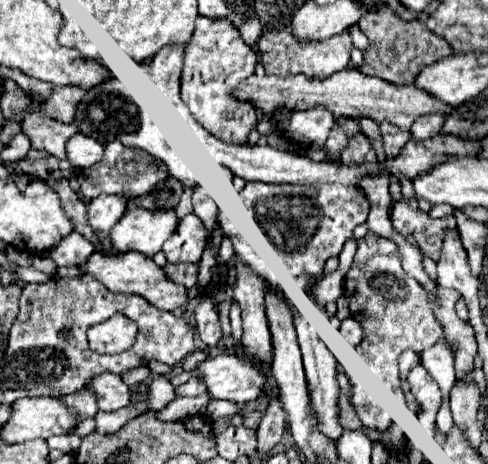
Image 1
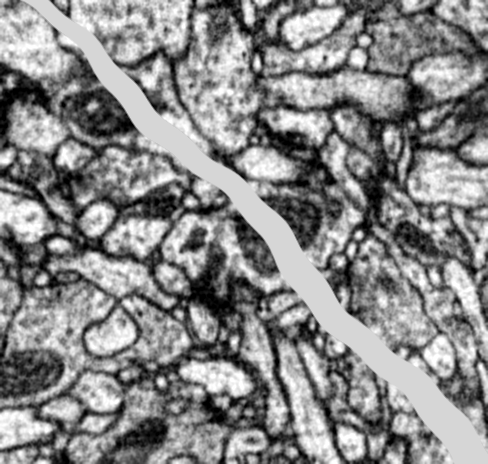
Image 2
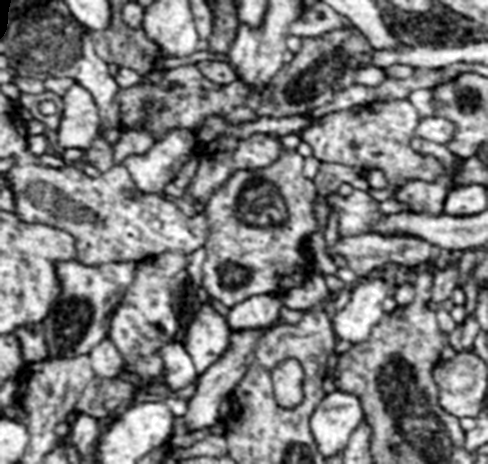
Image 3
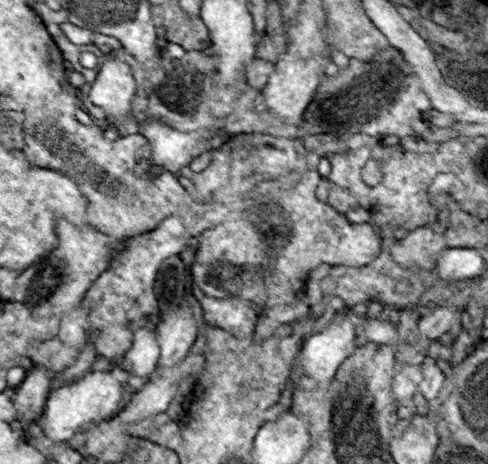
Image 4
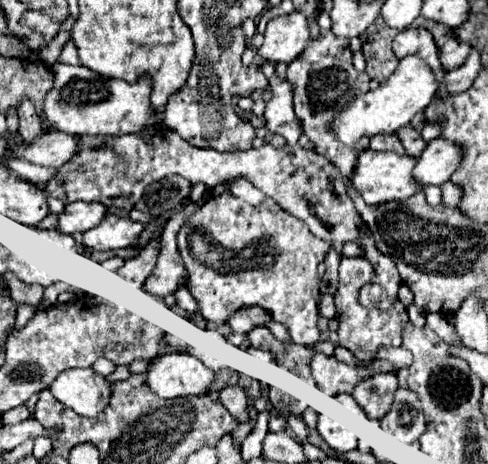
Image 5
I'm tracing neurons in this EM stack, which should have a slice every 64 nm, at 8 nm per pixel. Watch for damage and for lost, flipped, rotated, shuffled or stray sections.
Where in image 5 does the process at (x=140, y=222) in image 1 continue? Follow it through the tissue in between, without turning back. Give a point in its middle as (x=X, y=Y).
(x=115, y=233)

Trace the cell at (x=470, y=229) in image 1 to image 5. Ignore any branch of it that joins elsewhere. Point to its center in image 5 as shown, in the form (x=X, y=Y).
(x=475, y=119)

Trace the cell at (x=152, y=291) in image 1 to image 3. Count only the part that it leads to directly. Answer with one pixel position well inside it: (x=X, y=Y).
(x=223, y=377)

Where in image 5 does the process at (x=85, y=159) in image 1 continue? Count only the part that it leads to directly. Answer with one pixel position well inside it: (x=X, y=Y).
(x=55, y=150)

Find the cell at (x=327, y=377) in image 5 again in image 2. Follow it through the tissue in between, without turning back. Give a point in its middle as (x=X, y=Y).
(x=340, y=411)

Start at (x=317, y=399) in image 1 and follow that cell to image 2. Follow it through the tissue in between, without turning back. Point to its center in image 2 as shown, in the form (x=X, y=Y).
(x=318, y=365)

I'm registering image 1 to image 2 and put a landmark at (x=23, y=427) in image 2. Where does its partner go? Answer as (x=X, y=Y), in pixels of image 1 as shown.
(x=31, y=419)

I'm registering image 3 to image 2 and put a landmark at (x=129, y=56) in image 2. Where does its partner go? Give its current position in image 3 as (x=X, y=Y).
(x=44, y=288)

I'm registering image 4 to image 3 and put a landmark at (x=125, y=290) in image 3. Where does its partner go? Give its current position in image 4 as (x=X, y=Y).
(x=114, y=257)

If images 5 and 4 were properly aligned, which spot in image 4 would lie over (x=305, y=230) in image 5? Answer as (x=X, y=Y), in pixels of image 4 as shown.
(x=283, y=192)

